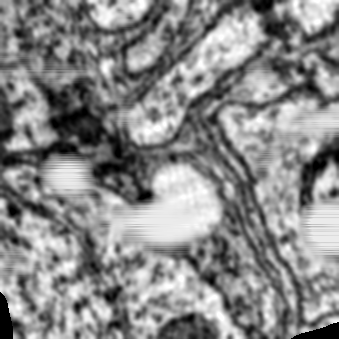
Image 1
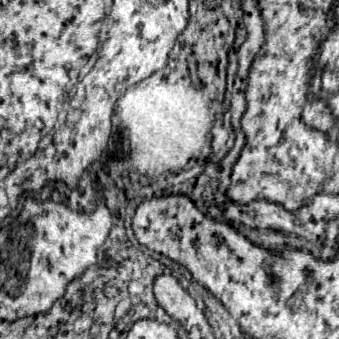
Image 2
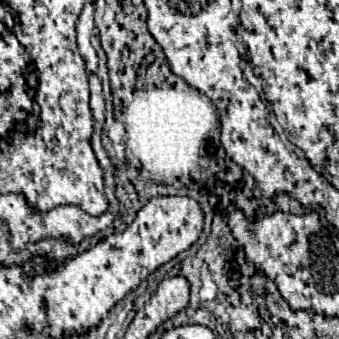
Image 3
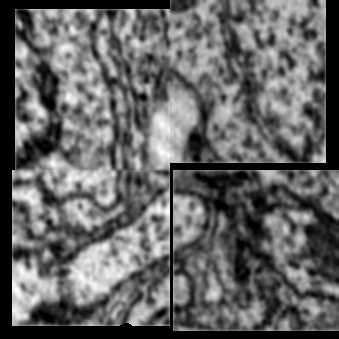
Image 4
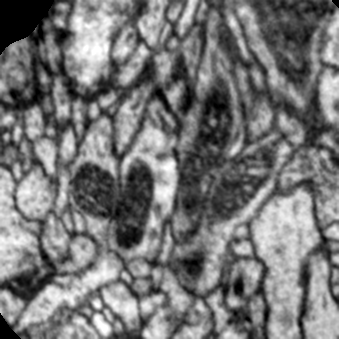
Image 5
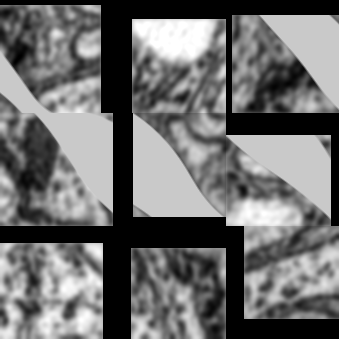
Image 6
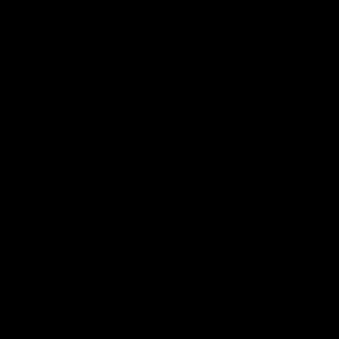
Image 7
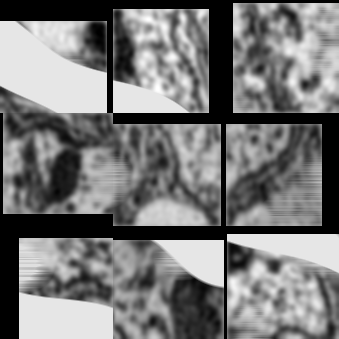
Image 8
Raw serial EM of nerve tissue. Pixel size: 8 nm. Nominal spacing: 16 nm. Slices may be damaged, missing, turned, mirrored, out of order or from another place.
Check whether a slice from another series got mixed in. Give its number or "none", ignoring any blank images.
5

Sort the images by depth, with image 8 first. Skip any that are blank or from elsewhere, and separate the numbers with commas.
8, 2, 6, 3, 4, 1

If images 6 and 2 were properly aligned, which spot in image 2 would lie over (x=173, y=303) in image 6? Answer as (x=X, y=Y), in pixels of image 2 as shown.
(x=58, y=155)

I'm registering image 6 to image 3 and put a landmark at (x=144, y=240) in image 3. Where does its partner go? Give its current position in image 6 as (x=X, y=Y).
(x=256, y=295)

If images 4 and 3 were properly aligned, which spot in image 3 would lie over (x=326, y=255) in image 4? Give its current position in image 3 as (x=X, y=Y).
(x=324, y=265)

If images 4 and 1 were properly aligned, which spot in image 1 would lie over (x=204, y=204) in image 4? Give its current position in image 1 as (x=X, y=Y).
(x=132, y=139)

